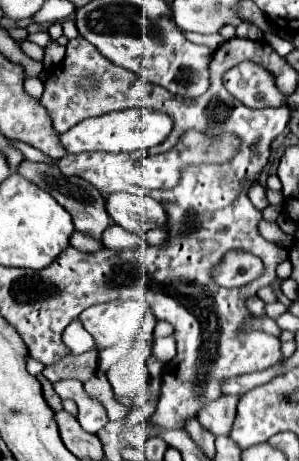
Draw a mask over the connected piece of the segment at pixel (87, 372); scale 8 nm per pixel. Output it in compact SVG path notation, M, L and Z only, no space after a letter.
M84 352L80 356L66 356L56 364L50 364L42 370L42 374L54 384L66 378L76 378L80 382L90 380L98 370L98 352Z

